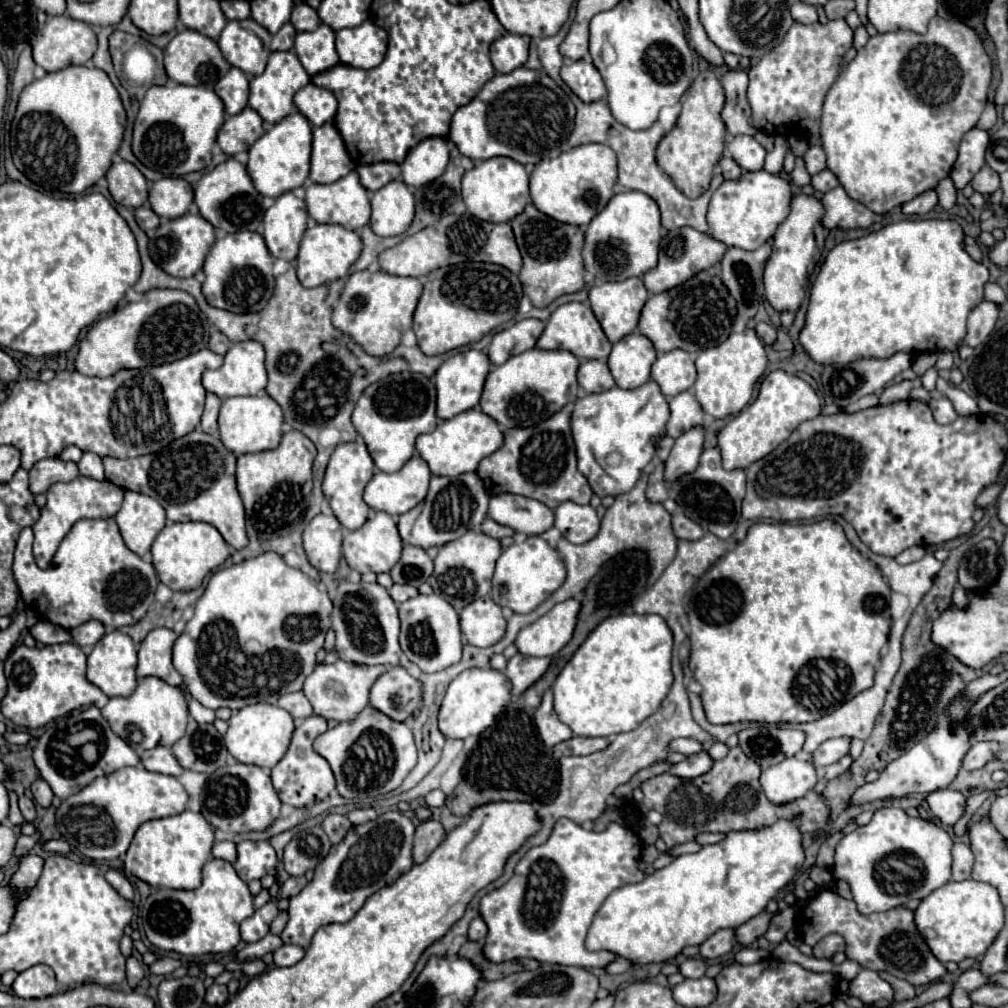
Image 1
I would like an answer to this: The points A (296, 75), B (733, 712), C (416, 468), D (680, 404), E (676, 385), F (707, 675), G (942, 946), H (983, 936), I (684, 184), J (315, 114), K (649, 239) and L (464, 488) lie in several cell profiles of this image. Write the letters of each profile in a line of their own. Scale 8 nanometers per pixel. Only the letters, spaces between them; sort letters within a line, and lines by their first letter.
A
B F
C
D
E
G H
I
J
K
L

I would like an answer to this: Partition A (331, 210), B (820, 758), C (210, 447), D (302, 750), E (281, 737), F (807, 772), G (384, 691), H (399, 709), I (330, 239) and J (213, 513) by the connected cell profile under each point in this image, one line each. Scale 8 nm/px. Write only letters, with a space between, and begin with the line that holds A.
A
B
C J
D
E
F
G H
I

